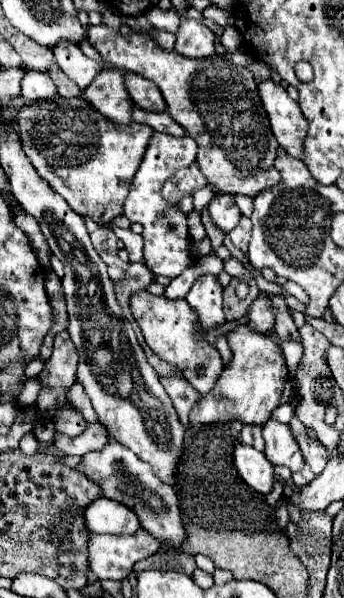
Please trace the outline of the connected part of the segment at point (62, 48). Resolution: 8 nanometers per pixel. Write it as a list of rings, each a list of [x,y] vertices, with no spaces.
[[[60,40],[54,48],[54,58],[58,62],[58,66],[62,68],[62,72],[72,78],[82,90],[92,82],[92,78],[96,78],[102,70],[102,66],[94,60],[90,60],[88,56],[84,56],[80,52],[80,48],[74,42],[68,40]]]

